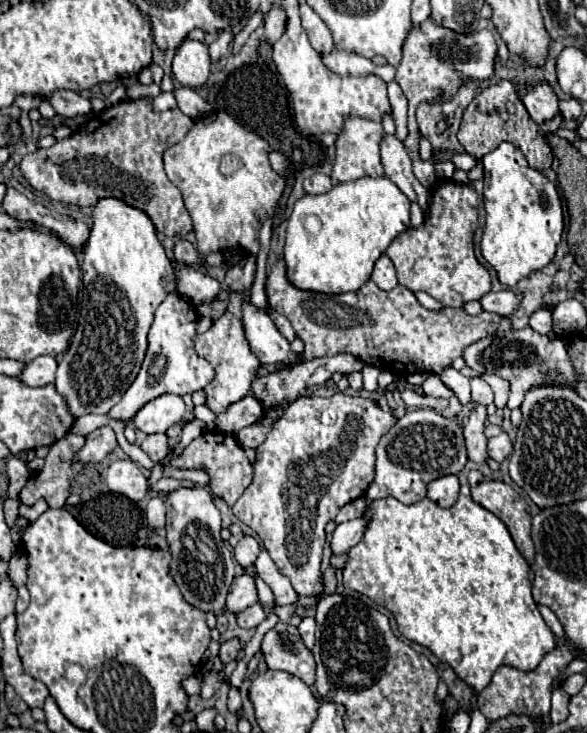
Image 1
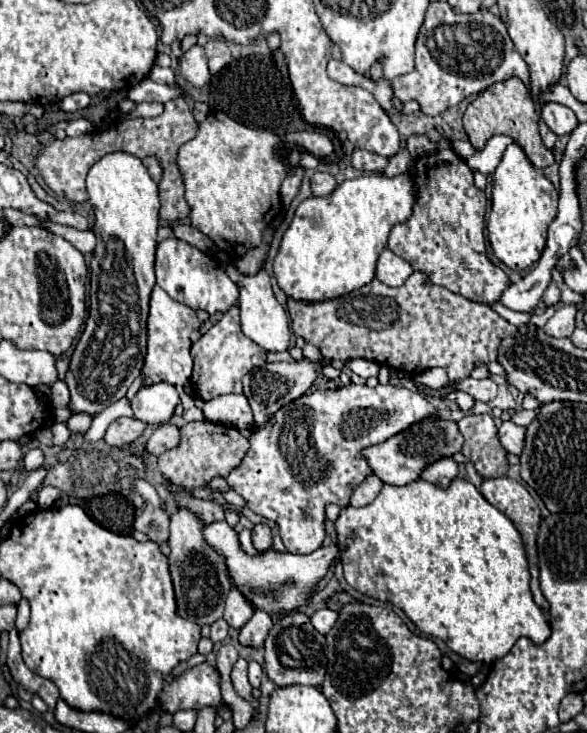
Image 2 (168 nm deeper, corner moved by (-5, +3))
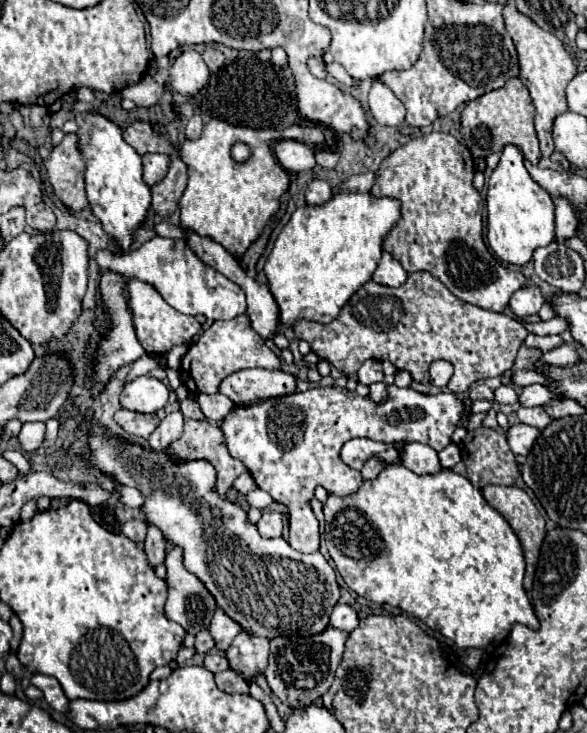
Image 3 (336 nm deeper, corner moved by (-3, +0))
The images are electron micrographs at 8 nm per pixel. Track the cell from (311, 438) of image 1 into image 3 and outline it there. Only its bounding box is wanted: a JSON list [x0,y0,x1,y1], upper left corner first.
[222,386,464,552]

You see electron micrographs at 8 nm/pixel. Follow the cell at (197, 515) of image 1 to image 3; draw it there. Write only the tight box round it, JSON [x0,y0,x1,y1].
[164,546,216,634]

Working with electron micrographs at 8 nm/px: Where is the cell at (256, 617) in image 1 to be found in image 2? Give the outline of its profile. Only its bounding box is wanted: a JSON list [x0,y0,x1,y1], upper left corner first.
[240,609,272,647]

